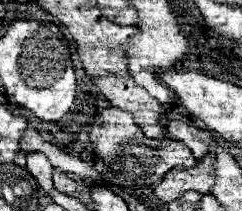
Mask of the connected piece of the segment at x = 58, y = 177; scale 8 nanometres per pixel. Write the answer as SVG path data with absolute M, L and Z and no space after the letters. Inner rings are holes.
M55 169L55 173L53 173L53 183L55 183L55 187L57 187L59 191L63 191L65 195L73 195L73 193L77 191L77 183L75 183L67 173L63 173L63 171L59 171L59 169Z

